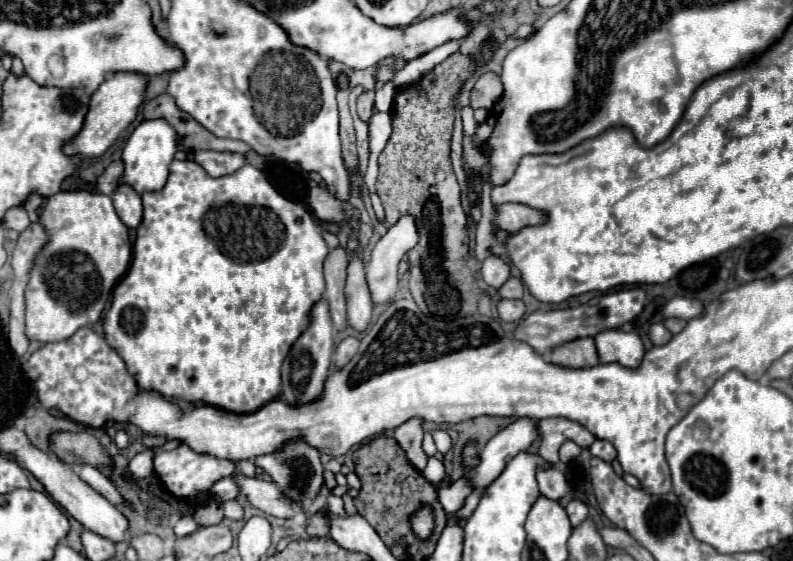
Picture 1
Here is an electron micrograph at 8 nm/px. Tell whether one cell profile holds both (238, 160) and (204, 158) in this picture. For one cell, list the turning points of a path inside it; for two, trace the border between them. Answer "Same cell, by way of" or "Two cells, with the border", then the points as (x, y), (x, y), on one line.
Same cell, by way of (207, 156)

